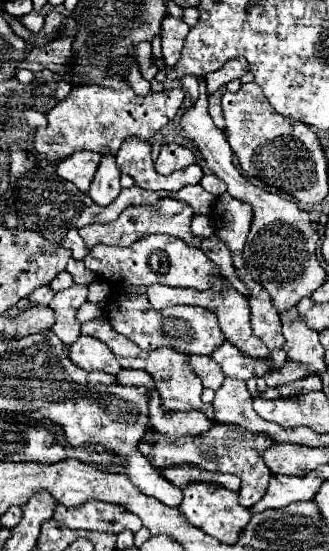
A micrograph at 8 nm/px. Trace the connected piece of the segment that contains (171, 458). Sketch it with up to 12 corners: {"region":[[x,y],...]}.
{"region":[[216,423],[170,443],[142,439],[162,469],[194,463],[240,477],[240,505],[258,503],[272,477],[266,435]]}

